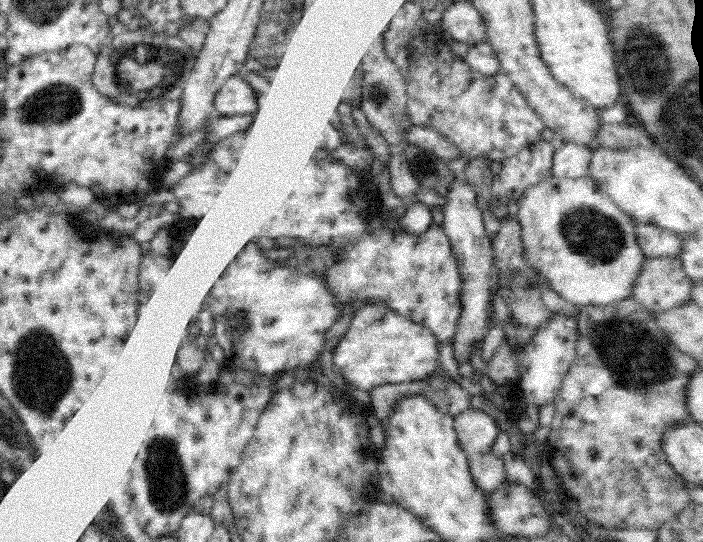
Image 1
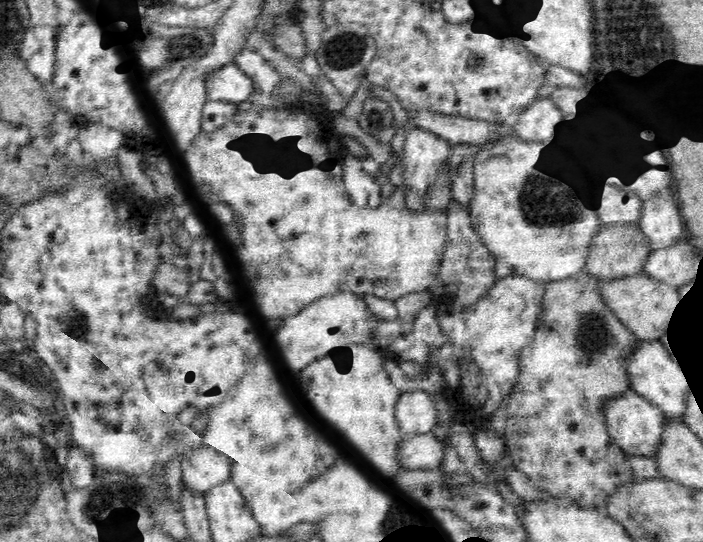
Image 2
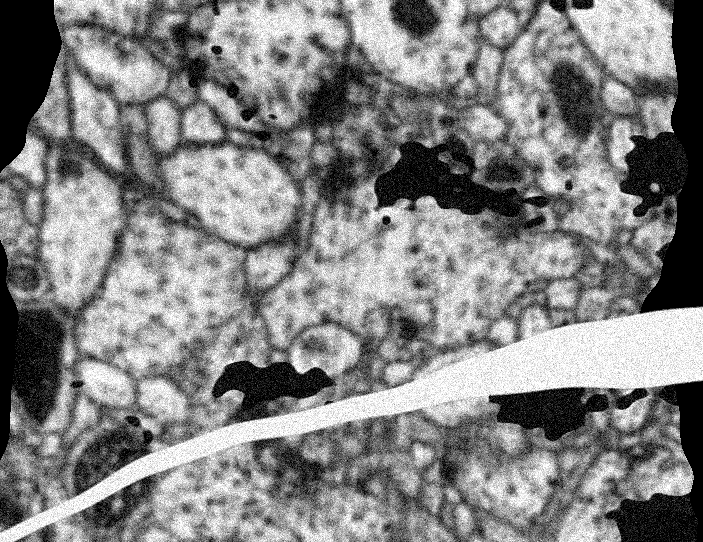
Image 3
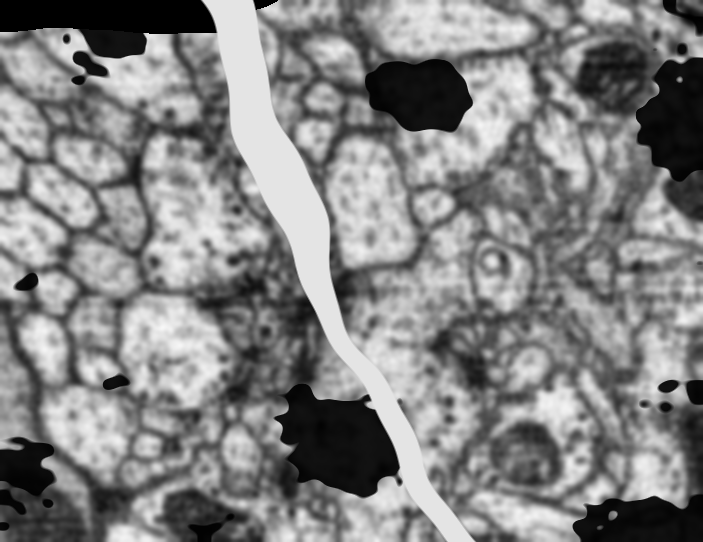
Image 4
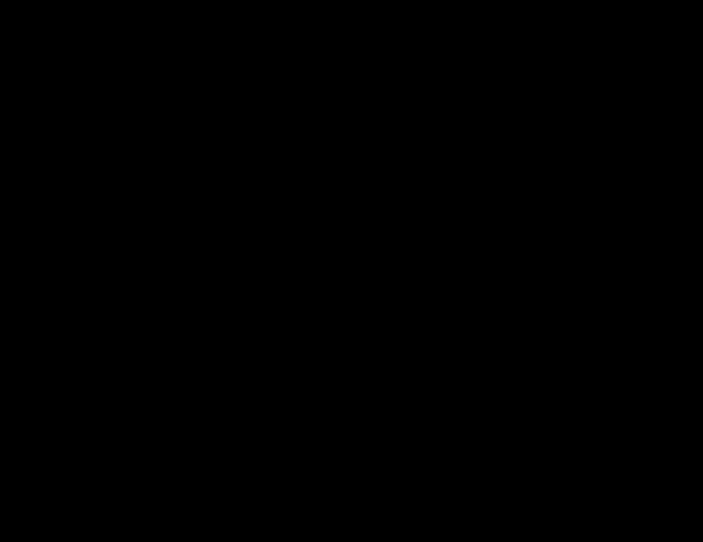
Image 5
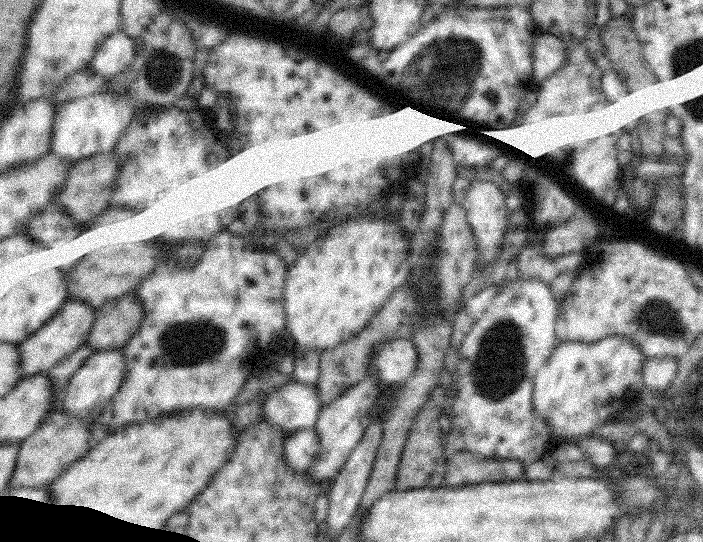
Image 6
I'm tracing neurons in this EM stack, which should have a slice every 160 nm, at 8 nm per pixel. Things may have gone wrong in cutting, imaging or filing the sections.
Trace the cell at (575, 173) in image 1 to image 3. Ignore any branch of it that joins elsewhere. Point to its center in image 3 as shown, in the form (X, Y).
(500, 25)

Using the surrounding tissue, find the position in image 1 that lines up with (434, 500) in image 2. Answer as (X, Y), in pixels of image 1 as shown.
(488, 525)

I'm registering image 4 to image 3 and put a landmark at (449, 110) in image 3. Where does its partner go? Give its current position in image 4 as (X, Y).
(230, 398)

